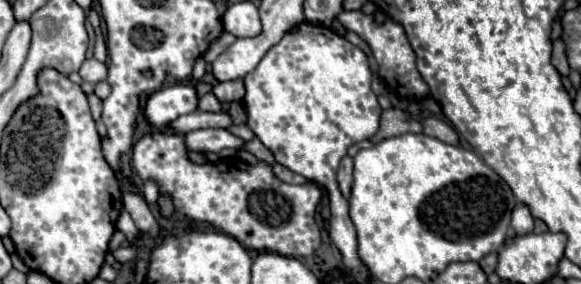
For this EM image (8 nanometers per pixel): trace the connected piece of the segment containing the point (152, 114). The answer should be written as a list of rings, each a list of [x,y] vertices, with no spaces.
[[[191,85],[165,87],[147,99],[145,115],[153,127],[165,127],[177,117],[197,111],[197,101],[197,89]]]

